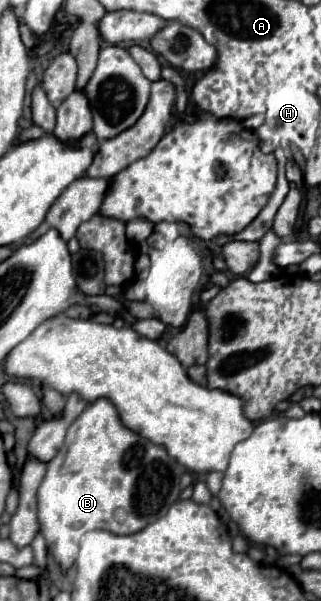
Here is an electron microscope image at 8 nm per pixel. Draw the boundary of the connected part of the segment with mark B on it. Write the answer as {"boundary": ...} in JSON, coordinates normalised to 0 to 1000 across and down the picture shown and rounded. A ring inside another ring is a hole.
{"boundary":[[[299,664],[262,687],[212,710],[193,750],[150,767],[150,784],[131,807],[112,814],[112,864],[143,894],[143,907],[168,930],[212,947],[243,923],[243,900],[268,884],[330,880],[361,890],[424,887],[480,864],[517,857],[523,844],[555,834],[561,794],[579,780],[517,757],[511,744],[486,744],[455,727],[393,714],[368,694],[361,677],[336,664]]]}

